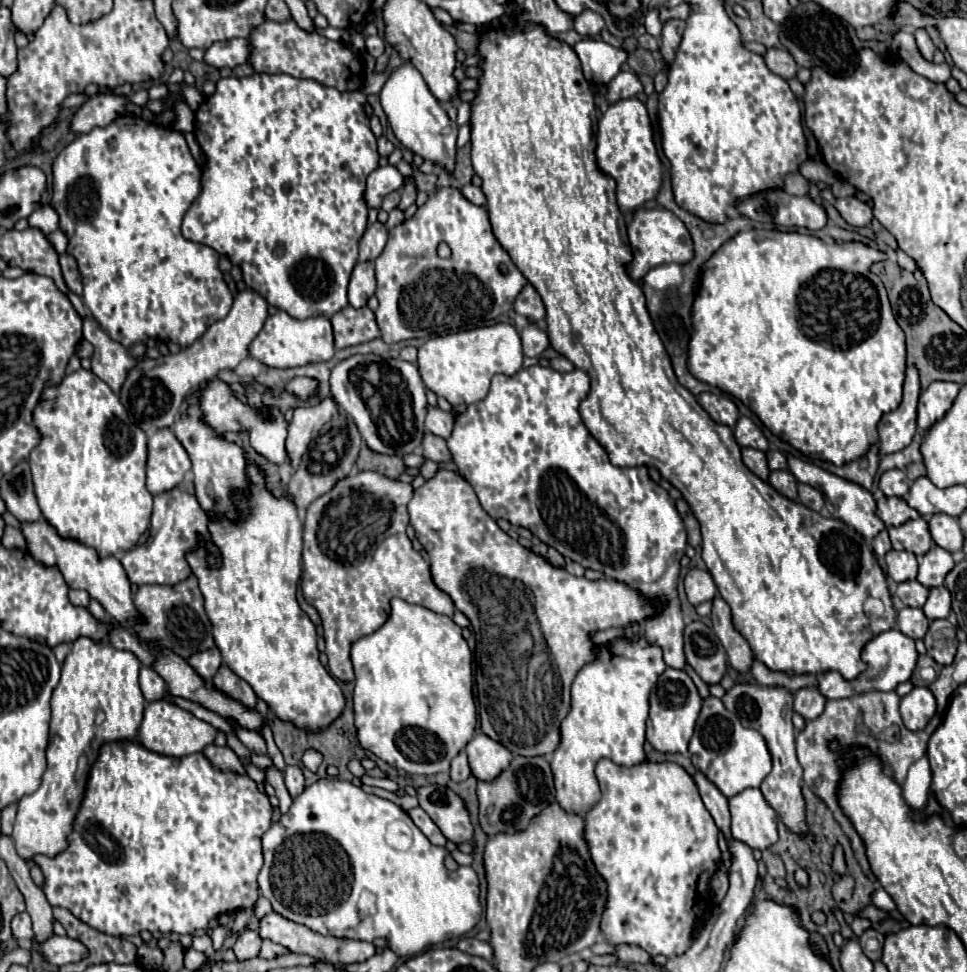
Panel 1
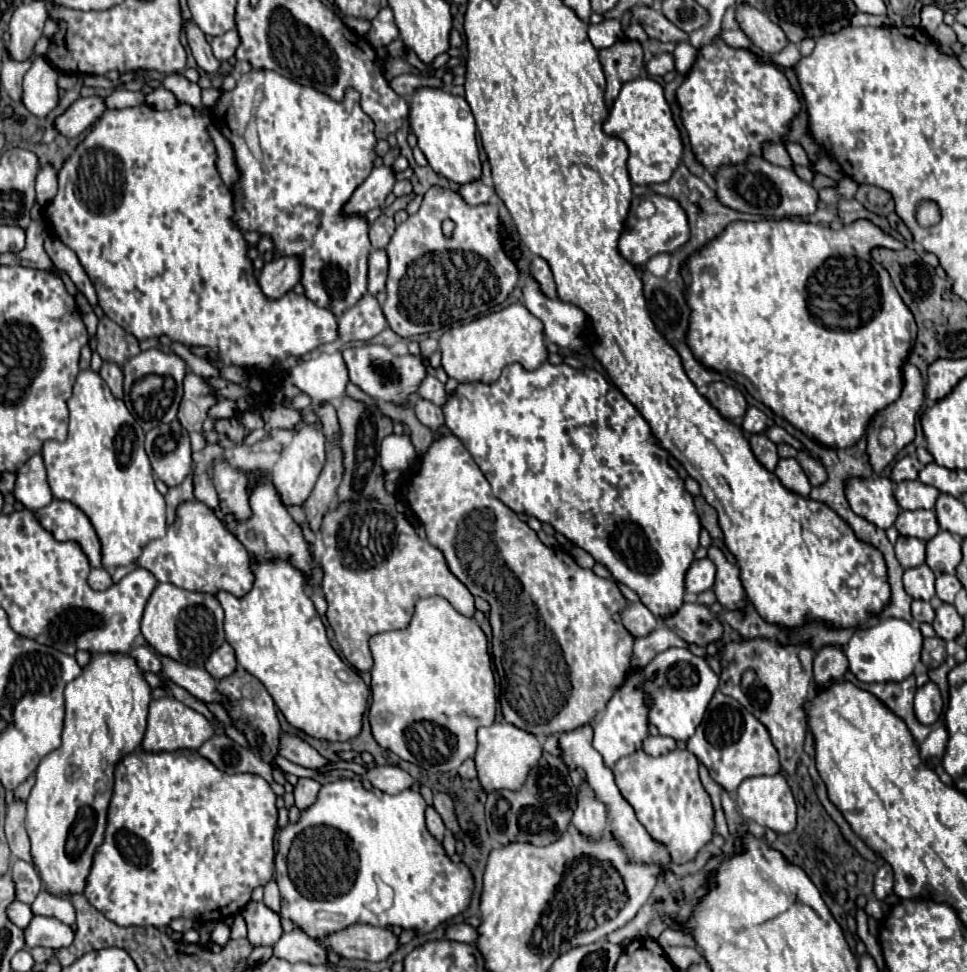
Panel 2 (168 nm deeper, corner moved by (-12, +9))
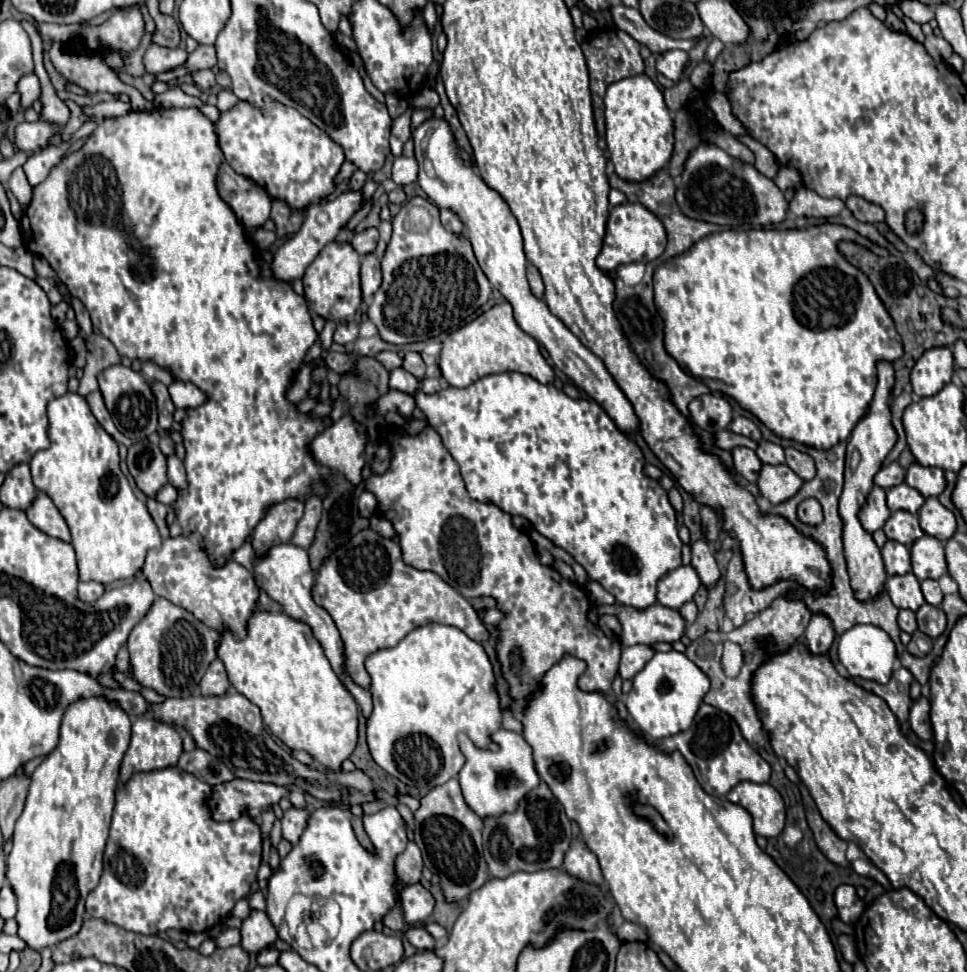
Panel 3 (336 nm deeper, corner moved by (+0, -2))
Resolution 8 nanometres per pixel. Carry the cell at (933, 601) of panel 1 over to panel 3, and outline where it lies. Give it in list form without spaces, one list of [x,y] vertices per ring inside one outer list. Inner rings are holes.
[[[923,580],[921,582],[921,592],[925,596],[925,602],[931,606],[941,606],[943,600],[943,592],[939,588],[939,584],[935,580]]]

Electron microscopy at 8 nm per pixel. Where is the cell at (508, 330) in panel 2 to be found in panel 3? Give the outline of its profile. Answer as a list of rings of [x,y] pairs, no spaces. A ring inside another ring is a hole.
[[[509,302],[493,306],[473,322],[451,332],[443,339],[442,344],[438,365],[443,378],[449,382],[449,386],[455,388],[467,388],[481,376],[497,372],[521,372],[539,380],[541,384],[549,384],[555,378],[553,368],[541,356],[539,344],[517,326]]]

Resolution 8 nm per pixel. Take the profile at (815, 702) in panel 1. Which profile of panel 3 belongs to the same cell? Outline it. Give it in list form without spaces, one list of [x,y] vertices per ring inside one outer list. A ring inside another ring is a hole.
[[[813,616],[805,630],[805,644],[811,654],[829,654],[833,646],[833,628],[825,616]]]

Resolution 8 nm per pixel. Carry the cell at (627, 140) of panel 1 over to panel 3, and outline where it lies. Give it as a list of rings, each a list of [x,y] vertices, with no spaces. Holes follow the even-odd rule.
[[[645,76],[623,78],[607,88],[605,94],[605,142],[617,176],[629,182],[649,180],[663,170],[673,154],[673,120],[663,102],[661,90]]]

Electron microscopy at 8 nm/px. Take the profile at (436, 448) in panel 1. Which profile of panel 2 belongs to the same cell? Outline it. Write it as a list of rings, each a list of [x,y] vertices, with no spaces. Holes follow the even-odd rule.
[[[417,399],[415,405],[413,405],[413,409],[415,409],[417,419],[419,419],[423,425],[427,425],[429,429],[435,431],[435,429],[439,429],[439,427],[443,425],[441,407],[437,407],[435,403],[431,403],[431,401],[427,401],[427,399]]]

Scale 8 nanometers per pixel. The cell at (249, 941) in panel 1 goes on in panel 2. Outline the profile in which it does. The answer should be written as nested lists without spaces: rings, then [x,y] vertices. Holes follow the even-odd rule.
[[[251,901],[241,915],[247,921],[247,929],[249,929],[249,943],[259,947],[259,945],[275,945],[283,933],[281,927],[281,917],[279,913],[271,911],[265,903],[257,903]]]

